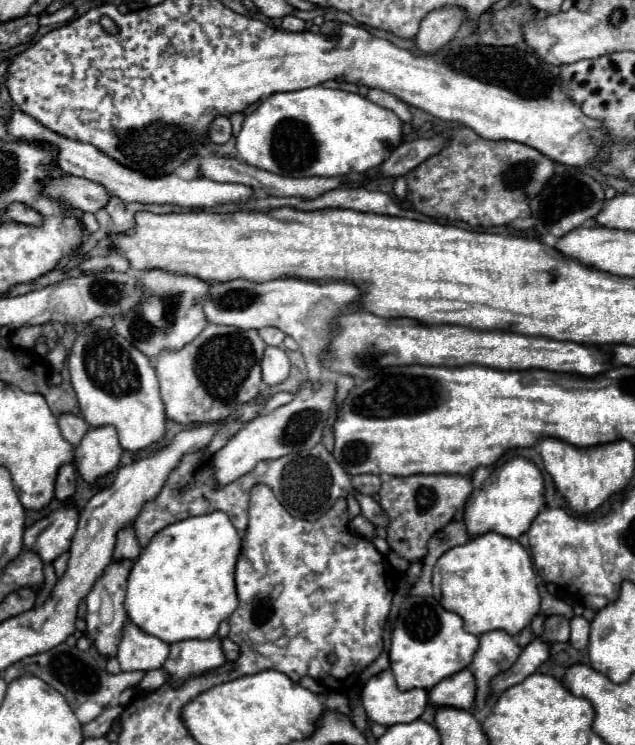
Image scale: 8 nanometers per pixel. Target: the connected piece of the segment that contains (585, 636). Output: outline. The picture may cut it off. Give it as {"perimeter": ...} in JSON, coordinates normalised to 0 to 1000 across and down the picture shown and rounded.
{"perimeter":[[[904,828],[898,834],[901,842],[901,852],[898,852],[898,863],[907,871],[923,871],[926,868],[926,858],[929,858],[929,836],[920,828]]]}

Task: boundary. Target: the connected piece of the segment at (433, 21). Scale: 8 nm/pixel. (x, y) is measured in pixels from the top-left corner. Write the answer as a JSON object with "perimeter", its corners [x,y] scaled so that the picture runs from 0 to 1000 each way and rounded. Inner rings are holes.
{"perimeter":[[[718,9],[674,17],[661,31],[661,42],[655,47],[655,63],[671,74],[687,71],[718,47],[728,26],[731,26],[731,15]]]}

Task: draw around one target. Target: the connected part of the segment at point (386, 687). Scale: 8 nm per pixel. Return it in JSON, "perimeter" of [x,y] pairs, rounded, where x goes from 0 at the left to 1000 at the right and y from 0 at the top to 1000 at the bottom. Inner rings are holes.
{"perimeter":[[[614,898],[586,909],[570,925],[570,946],[580,965],[608,976],[661,965],[671,944],[674,930],[668,925],[630,928]]]}

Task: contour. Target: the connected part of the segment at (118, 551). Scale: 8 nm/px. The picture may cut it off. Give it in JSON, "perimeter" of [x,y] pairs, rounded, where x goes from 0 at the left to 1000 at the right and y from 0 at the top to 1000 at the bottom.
{"perimeter":[[[192,710],[186,715],[183,737],[180,737],[180,753],[214,753],[220,745],[220,732],[211,721],[211,710]]]}

